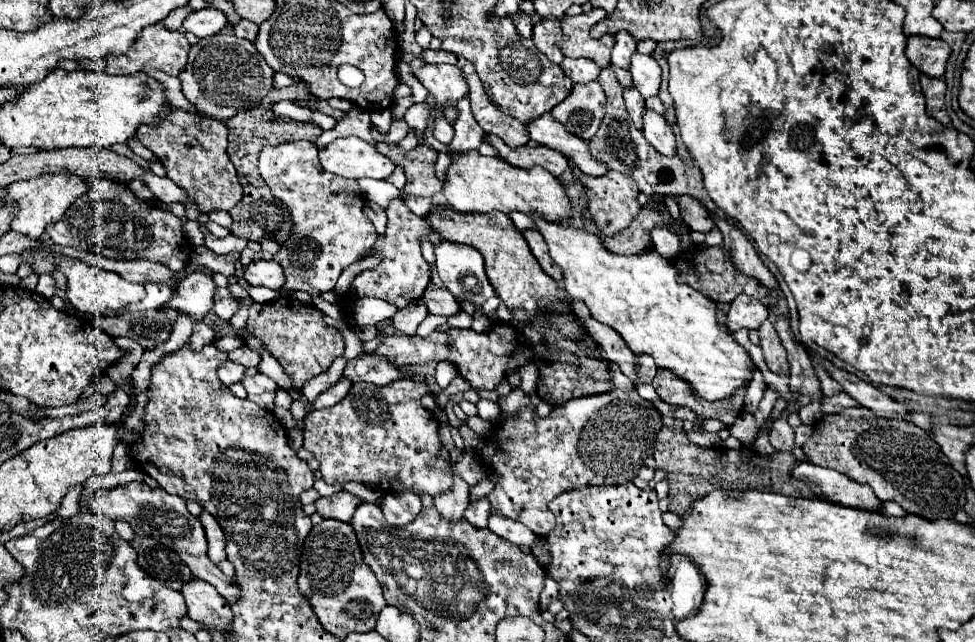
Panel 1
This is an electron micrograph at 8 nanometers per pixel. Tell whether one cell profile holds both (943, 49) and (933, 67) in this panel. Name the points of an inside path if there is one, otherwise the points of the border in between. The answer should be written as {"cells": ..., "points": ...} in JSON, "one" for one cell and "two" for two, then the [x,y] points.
{"cells":"one","points":[[935,67]]}

